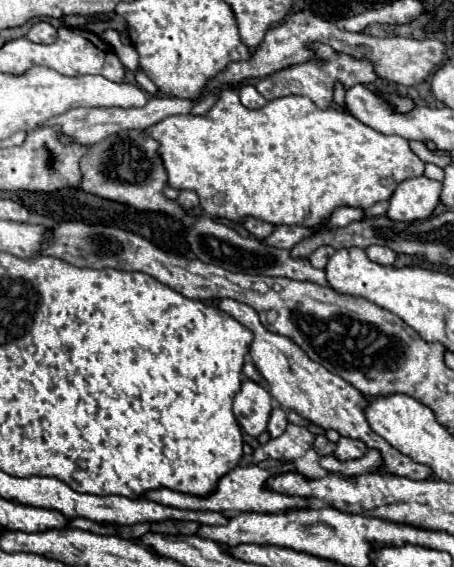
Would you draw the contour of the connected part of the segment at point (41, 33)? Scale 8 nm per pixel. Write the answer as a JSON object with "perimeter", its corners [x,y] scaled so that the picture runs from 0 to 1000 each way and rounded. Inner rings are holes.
{"perimeter":[[[86,37],[68,48],[59,65],[77,76],[117,76],[126,69],[126,51],[104,37]]]}

